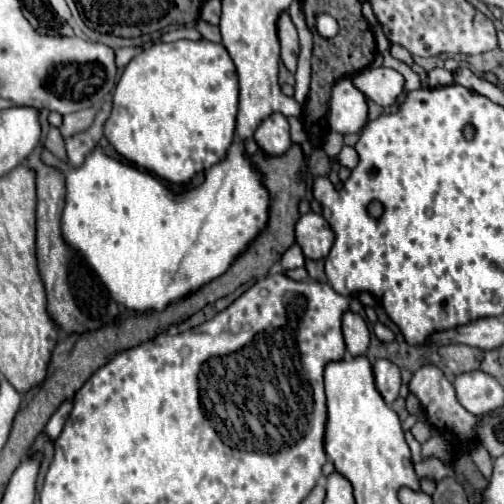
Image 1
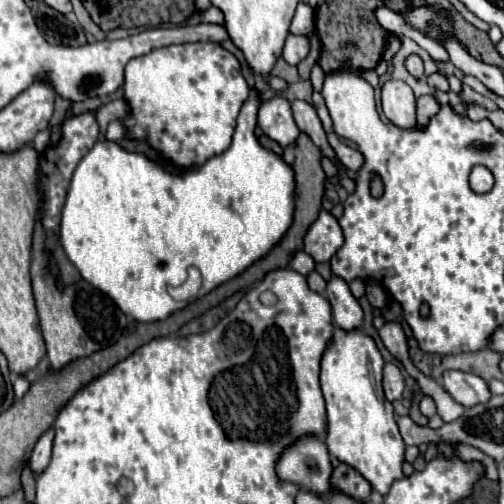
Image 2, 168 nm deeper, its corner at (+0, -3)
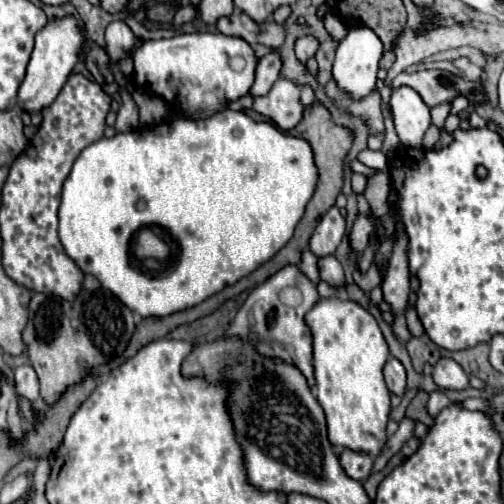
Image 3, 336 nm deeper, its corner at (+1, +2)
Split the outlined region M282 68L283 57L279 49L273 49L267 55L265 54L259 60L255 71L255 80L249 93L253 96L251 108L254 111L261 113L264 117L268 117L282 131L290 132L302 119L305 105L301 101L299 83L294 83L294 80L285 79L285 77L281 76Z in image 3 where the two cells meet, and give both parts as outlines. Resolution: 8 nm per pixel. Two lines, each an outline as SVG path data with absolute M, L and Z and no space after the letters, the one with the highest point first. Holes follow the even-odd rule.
M273 49L259 60L255 71L255 80L250 88L253 97L268 94L276 80L281 76L283 57L279 49Z
M280 76L268 94L253 97L251 108L268 117L282 131L290 132L298 125L305 110L299 83Z

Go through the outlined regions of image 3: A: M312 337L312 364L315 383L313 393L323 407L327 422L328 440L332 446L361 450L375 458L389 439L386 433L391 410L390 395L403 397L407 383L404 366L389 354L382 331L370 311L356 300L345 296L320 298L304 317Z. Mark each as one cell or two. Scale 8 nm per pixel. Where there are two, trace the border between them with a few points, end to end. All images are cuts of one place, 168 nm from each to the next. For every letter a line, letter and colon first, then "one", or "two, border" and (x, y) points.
A: two, border (389, 354), (382, 369), (382, 375), (383, 381), (391, 393)

